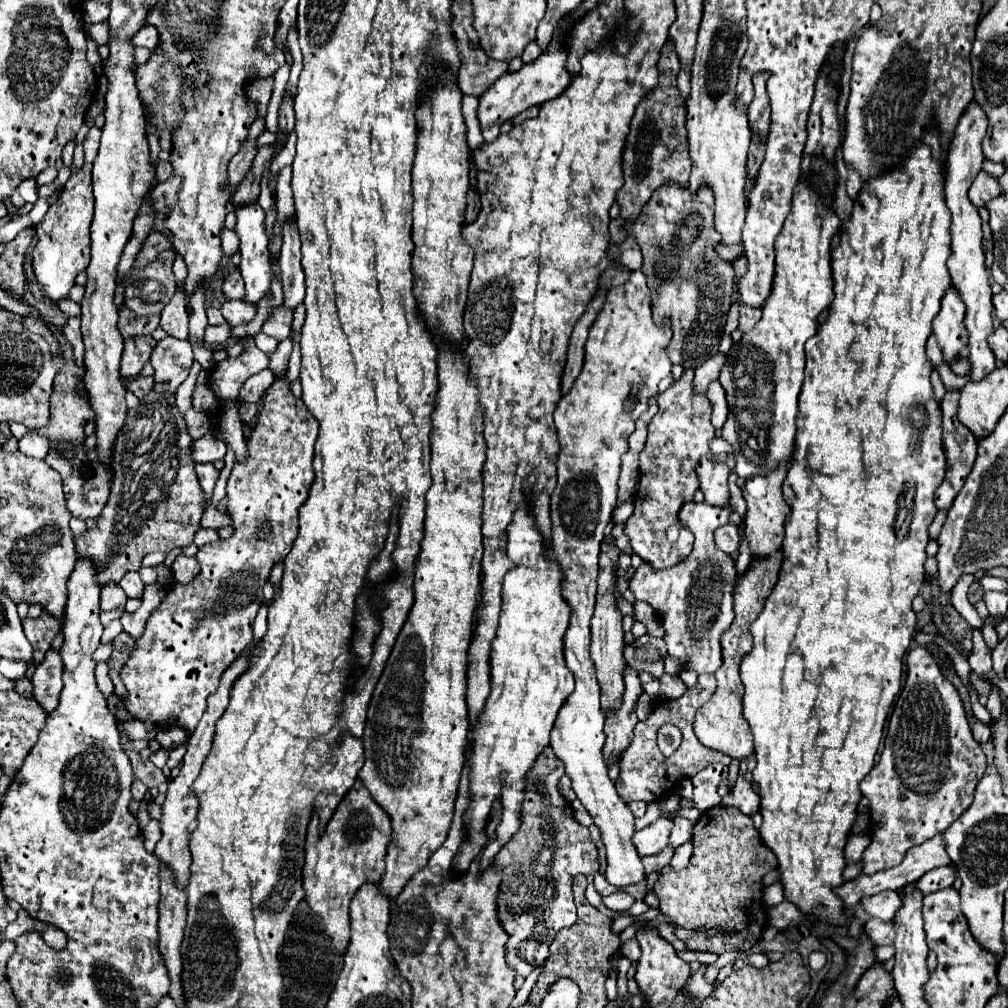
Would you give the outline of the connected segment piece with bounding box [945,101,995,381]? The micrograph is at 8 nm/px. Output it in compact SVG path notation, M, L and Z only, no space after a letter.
M971 101L971 105L967 105L955 129L955 137L951 141L951 149L947 157L947 175L945 175L945 201L953 217L951 219L953 243L951 243L951 257L947 261L947 267L951 273L951 281L967 307L965 327L969 335L967 349L969 349L969 363L971 363L971 371L969 371L971 381L981 381L985 375L989 375L995 369L995 355L987 345L987 335L993 333L993 319L991 319L993 305L991 305L989 273L981 251L981 217L977 213L977 207L967 197L967 191L973 179L977 177L977 173L981 171L981 163L985 159L981 151L985 133L987 133L987 115L983 113L983 109L979 109L977 101Z

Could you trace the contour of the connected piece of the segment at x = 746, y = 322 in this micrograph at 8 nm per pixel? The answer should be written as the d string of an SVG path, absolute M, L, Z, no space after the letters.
M741 303L741 309L739 309L741 317L739 317L739 331L741 333L747 333L755 327L755 323L761 319L761 309L751 309L749 305L743 305Z

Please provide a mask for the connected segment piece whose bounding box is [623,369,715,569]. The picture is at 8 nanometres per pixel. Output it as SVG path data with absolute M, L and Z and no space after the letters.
M693 369L685 371L683 377L675 381L665 393L657 395L659 411L649 423L647 443L641 451L641 477L635 497L635 511L623 527L625 535L631 539L633 551L643 561L649 561L655 569L671 567L691 553L693 537L677 521L677 513L681 505L691 501L693 493L699 489L695 465L711 451L709 441L715 435L715 429L709 421L711 403L705 395L693 395L691 383Z

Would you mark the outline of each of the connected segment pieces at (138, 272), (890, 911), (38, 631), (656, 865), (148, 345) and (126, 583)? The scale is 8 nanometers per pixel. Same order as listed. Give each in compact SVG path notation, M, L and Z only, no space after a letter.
M165 249L157 255L149 269L131 269L125 281L125 305L137 315L161 315L163 307L177 291L171 271L175 251Z
M881 891L873 897L863 897L861 901L861 907L865 909L865 913L881 921L891 921L899 905L901 905L901 899L897 891Z
M41 613L41 617L37 617L37 619L29 619L29 617L23 619L23 631L25 631L29 643L33 645L35 663L43 661L45 651L51 647L51 641L59 633L59 629L61 629L61 621L47 613Z
M665 847L661 853L657 853L657 855L649 855L649 857L643 857L641 861L643 861L643 863L649 863L647 873L653 873L653 871L661 871L661 869L671 861L671 857L673 857L673 849L671 849L671 847Z
M139 335L125 341L125 351L121 359L121 375L137 375L151 359L157 341L151 335Z
M137 571L127 573L127 577L123 577L123 581L119 581L119 585L127 593L127 597L141 597L143 595L143 581Z

